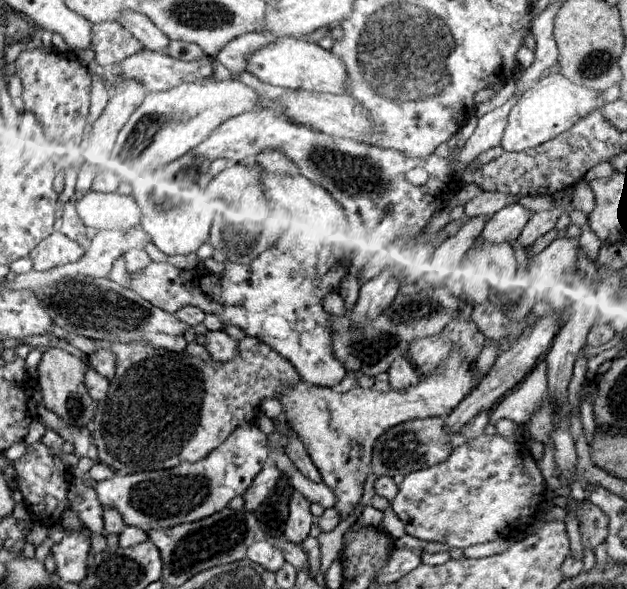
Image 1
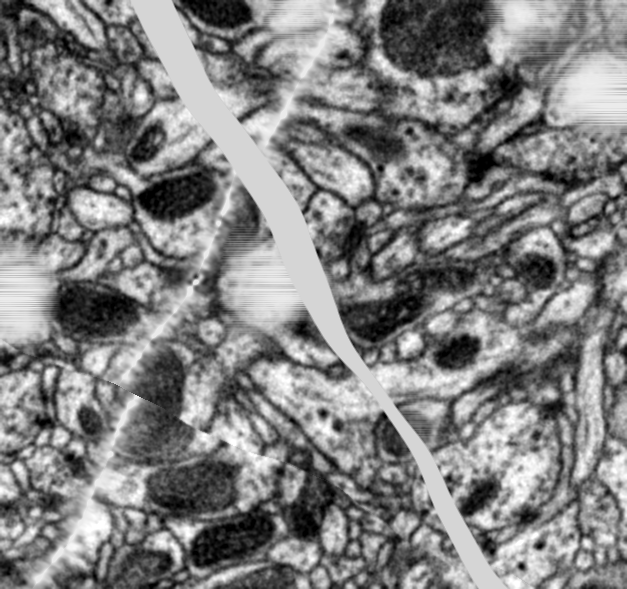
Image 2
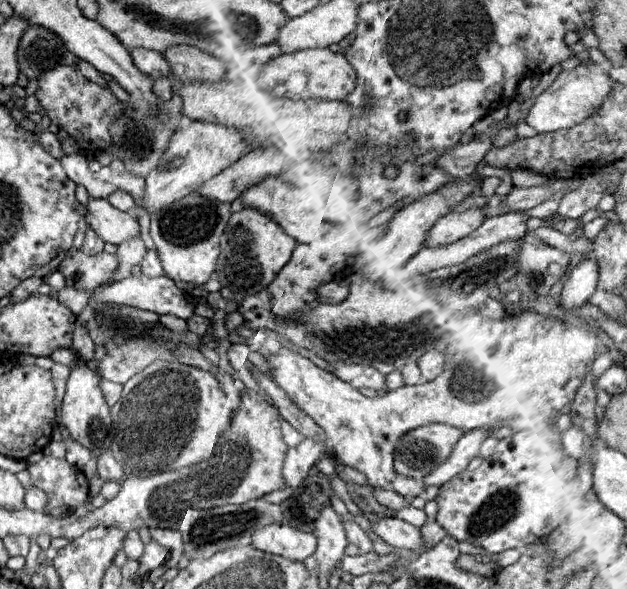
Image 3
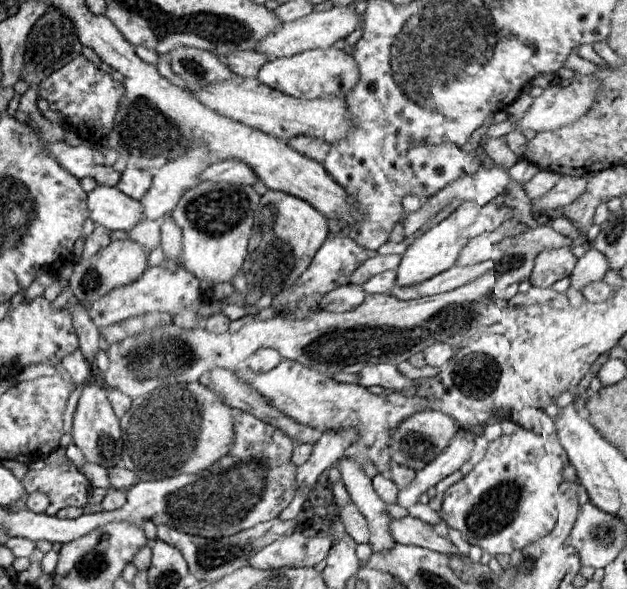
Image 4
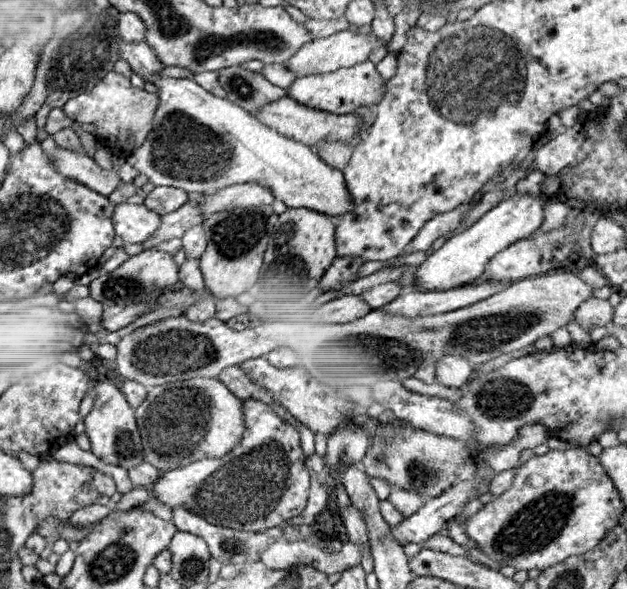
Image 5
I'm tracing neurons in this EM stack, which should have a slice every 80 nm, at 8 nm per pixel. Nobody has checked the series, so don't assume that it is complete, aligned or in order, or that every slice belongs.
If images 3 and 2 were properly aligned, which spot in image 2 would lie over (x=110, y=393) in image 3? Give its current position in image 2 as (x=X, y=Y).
(x=103, y=392)

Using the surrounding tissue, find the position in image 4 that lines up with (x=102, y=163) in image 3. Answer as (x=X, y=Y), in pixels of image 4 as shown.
(x=113, y=152)

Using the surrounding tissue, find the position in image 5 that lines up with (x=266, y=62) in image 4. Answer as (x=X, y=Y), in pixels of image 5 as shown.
(x=307, y=75)

